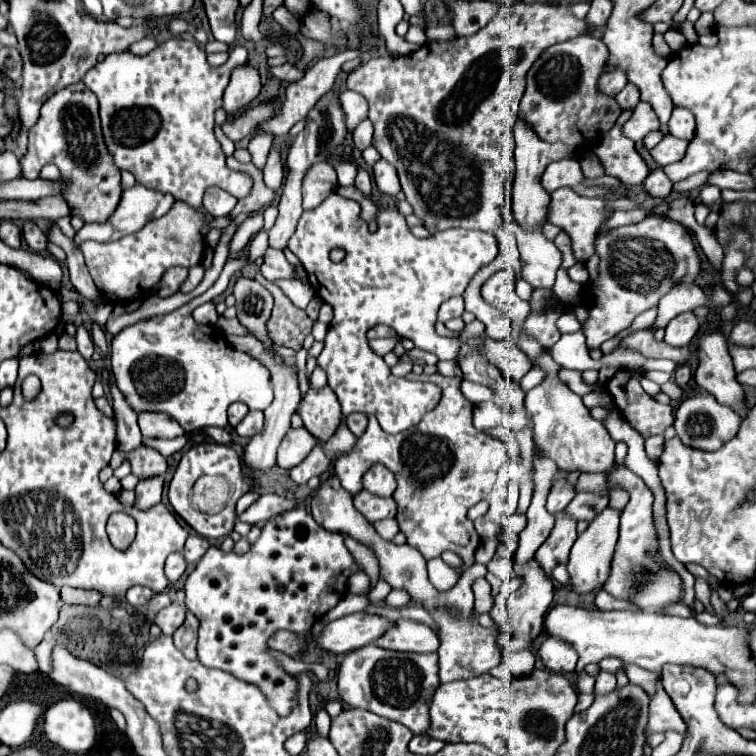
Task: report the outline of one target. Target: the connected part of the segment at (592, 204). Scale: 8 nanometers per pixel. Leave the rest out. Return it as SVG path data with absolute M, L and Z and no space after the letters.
M561 187L551 193L551 203L549 203L549 211L547 211L547 223L561 227L561 231L565 231L571 237L571 249L577 261L587 261L593 255L593 239L595 239L595 231L599 229L599 225L604 223L608 214L615 212L615 209L637 209L639 203L635 199L619 199L619 201L609 201L601 198L588 198L577 195L570 187Z

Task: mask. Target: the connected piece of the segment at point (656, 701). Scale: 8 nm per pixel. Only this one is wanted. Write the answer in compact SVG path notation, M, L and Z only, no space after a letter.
M659 689L649 705L649 727L647 733L657 733L657 731L677 731L685 735L685 721L681 721L675 705L667 697L663 689Z

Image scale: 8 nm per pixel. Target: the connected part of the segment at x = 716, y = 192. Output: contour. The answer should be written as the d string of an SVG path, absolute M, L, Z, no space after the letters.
M703 185L703 187L699 189L699 197L709 205L709 203L713 203L715 199L719 199L719 197L721 197L721 189L711 187L711 185Z

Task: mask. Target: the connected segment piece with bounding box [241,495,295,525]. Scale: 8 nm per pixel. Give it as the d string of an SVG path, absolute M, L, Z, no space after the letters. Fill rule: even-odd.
M263 495L259 497L243 515L241 519L249 525L255 525L255 523L265 523L267 519L271 519L273 515L279 515L287 509L293 509L295 507L295 501L293 499L287 499L287 497L279 497L279 495Z

